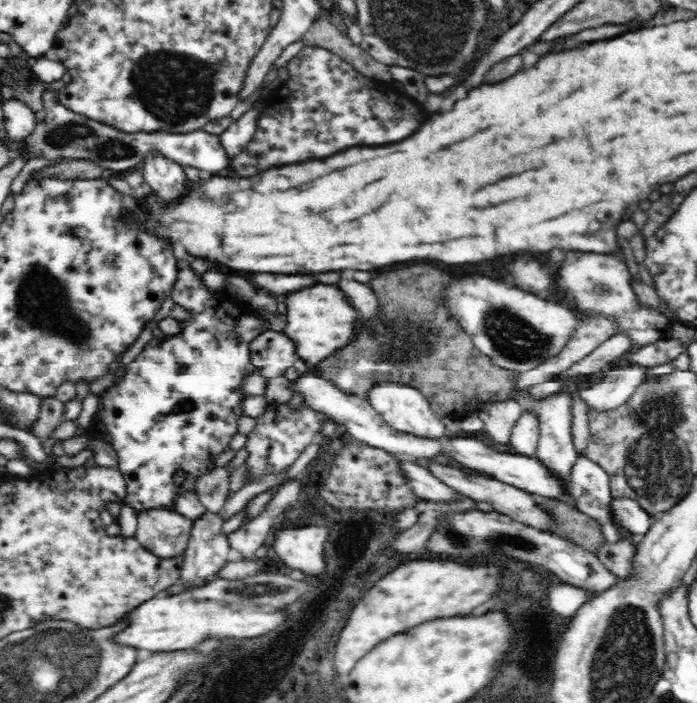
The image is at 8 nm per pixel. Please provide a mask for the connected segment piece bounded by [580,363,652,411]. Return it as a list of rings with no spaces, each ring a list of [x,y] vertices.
[[[639,363],[623,364],[604,370],[606,378],[592,388],[580,390],[580,395],[588,401],[590,410],[607,411],[629,399],[635,389],[642,384],[642,380],[651,372],[652,368]]]

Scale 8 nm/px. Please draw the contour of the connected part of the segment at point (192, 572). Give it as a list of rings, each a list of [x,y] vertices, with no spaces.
[[[206,512],[194,520],[190,542],[182,556],[184,568],[179,576],[179,583],[184,588],[202,588],[214,576],[218,576],[228,563],[228,550],[231,546],[228,546],[227,536],[220,536],[222,520],[218,515]]]

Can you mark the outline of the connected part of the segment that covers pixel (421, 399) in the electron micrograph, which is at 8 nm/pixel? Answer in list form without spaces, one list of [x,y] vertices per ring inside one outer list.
[[[395,382],[378,383],[372,387],[365,399],[370,406],[396,431],[407,432],[422,437],[446,437],[448,435],[444,423],[432,410],[428,399],[422,391],[410,385]]]

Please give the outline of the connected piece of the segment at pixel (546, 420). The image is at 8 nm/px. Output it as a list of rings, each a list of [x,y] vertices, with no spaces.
[[[570,390],[561,391],[548,396],[542,400],[529,400],[527,391],[511,394],[511,398],[518,401],[523,410],[534,411],[540,419],[539,441],[534,457],[540,461],[541,467],[560,481],[563,490],[571,494],[572,490],[572,468],[576,466],[576,460],[580,453],[576,451],[571,435],[571,393]]]

